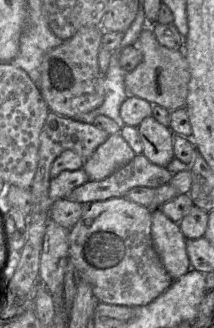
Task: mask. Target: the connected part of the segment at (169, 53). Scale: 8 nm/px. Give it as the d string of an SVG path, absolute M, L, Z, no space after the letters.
M147 26L133 45L142 53L142 61L131 72L125 75L124 83L129 96L135 96L157 104L169 111L185 107L190 69L183 50L170 50L156 39L151 26Z

